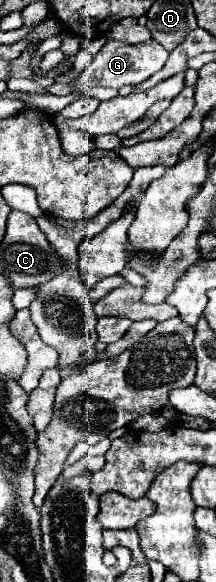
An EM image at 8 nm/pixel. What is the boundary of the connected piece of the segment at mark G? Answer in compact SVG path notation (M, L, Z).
M109 40L91 60L91 64L73 80L75 90L79 94L87 94L91 88L95 86L107 86L107 88L121 88L121 86L135 86L145 82L147 78L151 78L155 72L159 72L165 66L169 52L165 48L161 48L161 44L157 44L155 40L137 44L137 46L129 46L129 44L121 44L117 40Z

